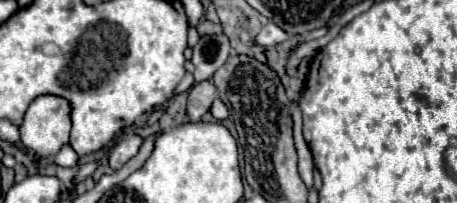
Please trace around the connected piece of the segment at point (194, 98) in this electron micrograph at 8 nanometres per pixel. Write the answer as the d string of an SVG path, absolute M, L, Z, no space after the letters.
M200 82L200 84L194 84L190 88L190 94L188 94L188 106L186 106L186 112L188 116L198 122L212 106L212 100L216 98L216 90L214 90L214 84L212 82Z

